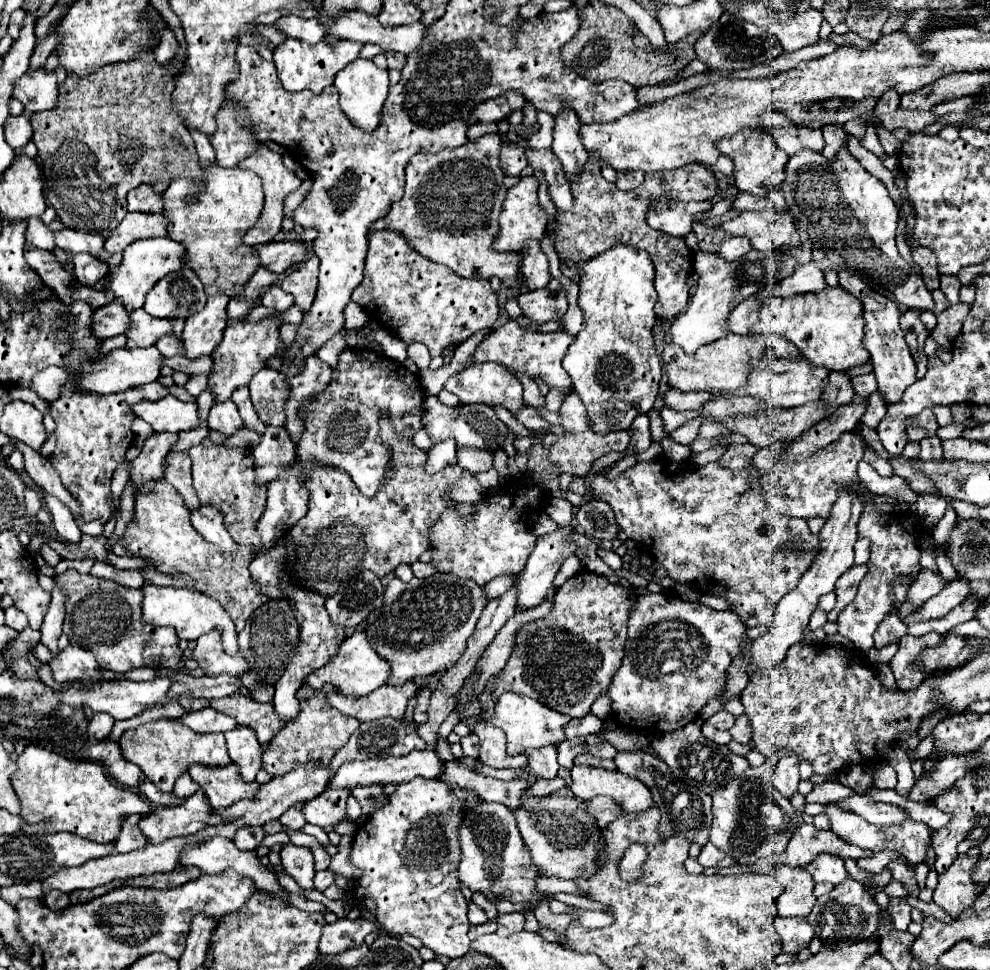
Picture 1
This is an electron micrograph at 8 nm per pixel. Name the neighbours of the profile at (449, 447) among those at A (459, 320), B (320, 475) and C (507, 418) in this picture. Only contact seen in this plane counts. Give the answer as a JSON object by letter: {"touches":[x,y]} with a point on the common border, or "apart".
{"A":"apart","B":{"touches":[435,472]},"C":"apart"}

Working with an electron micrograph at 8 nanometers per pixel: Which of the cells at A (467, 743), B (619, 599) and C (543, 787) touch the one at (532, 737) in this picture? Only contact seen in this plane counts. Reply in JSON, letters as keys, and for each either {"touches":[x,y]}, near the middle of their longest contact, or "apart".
{"A":"apart","B":{"touches":[536,700]},"C":"apart"}

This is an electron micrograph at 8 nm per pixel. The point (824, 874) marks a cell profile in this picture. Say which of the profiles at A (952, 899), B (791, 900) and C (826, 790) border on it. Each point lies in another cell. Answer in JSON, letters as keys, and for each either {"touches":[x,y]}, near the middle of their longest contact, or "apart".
{"A":"apart","B":{"touches":[809,875]},"C":"apart"}

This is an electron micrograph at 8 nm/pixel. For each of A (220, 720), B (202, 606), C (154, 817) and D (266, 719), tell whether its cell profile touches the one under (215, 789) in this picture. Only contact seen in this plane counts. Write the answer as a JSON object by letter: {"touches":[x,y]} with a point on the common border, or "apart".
{"A":"apart","B":"apart","C":{"touches":[208,800]},"D":"apart"}

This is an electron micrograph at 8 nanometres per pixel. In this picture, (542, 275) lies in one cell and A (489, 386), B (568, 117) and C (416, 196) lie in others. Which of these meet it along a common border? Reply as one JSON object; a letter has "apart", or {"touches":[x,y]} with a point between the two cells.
{"A":"apart","B":"apart","C":{"touches":[521,273]}}

